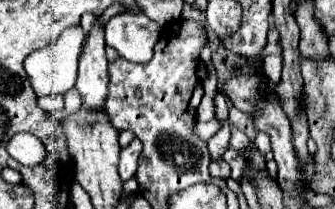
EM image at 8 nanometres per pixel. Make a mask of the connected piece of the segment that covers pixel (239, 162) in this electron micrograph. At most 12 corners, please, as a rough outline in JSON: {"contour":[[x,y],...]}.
{"contour":[[228,149],[222,156],[231,177],[240,183],[246,167],[241,152]]}

